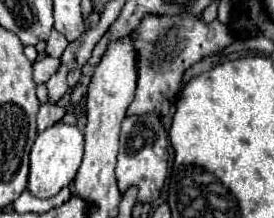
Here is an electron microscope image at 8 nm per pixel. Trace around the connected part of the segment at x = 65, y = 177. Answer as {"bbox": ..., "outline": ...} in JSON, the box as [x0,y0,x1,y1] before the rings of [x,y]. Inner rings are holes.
{"bbox":[28,121,84,199],"outline":[[[64,121],[38,133],[38,139],[30,151],[30,175],[28,191],[40,199],[58,195],[64,187],[70,187],[84,155],[84,135],[76,125],[66,125]]]}

